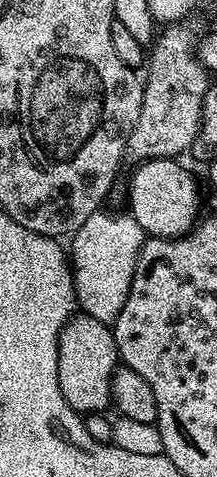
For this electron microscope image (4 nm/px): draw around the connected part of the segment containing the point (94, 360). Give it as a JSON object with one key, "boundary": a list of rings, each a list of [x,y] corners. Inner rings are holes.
{"boundary":[[[76,313],[67,320],[59,334],[57,381],[61,385],[65,401],[69,401],[73,410],[84,416],[106,412],[106,407],[110,408],[113,403],[111,382],[120,363],[115,332],[108,324],[82,313]]]}

